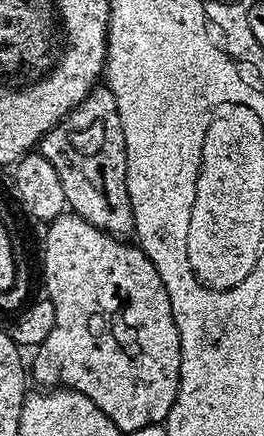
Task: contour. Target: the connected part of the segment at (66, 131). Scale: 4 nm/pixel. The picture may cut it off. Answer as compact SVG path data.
M107 86L92 87L87 96L68 115L63 116L53 129L45 132L43 138L39 140L37 151L38 154L45 156L49 165L53 165L53 169L57 169L57 177L61 177L61 189L65 189L67 206L74 214L89 221L89 225L116 237L127 237L134 232L135 222L127 192L125 133L121 117L117 113L117 101Z

